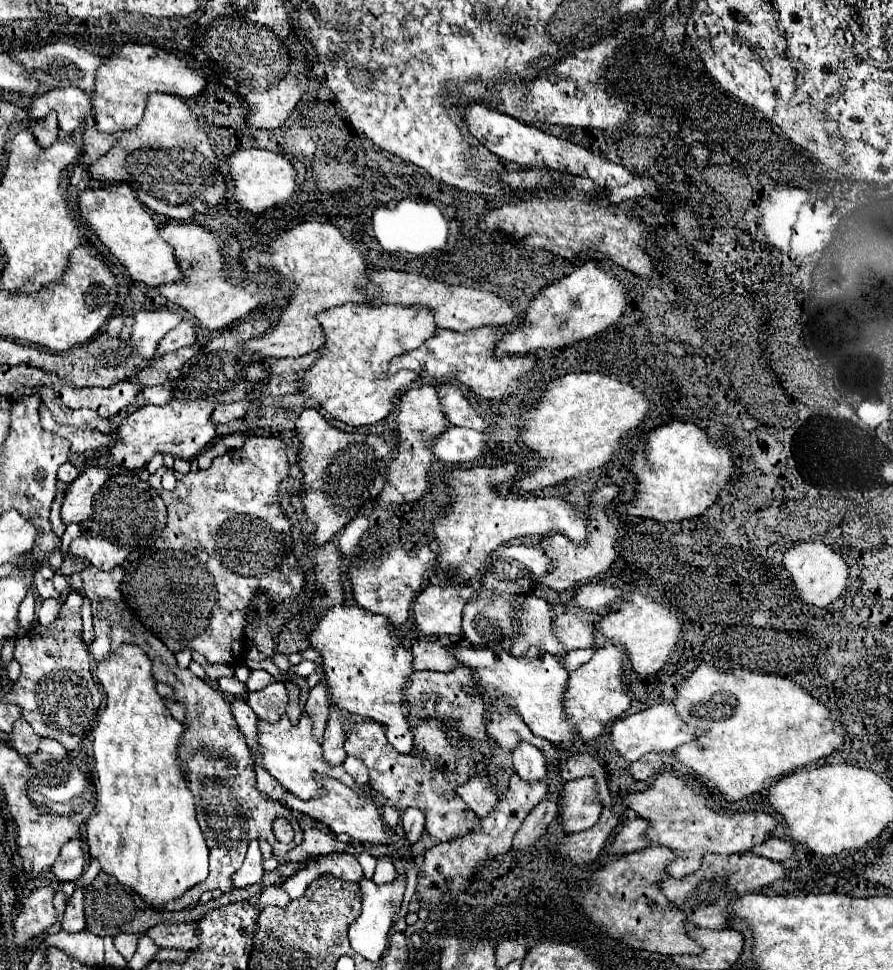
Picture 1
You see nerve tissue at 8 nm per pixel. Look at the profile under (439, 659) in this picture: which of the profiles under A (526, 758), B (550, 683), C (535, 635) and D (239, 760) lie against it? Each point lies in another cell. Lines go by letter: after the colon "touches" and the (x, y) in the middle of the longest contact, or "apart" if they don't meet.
A: apart
B: touches (455, 657)
C: apart
D: apart

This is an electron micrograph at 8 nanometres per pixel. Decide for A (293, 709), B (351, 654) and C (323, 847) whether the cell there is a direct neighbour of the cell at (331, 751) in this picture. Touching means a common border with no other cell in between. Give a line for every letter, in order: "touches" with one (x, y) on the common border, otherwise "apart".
A: apart
B: touches (337, 706)
C: apart

